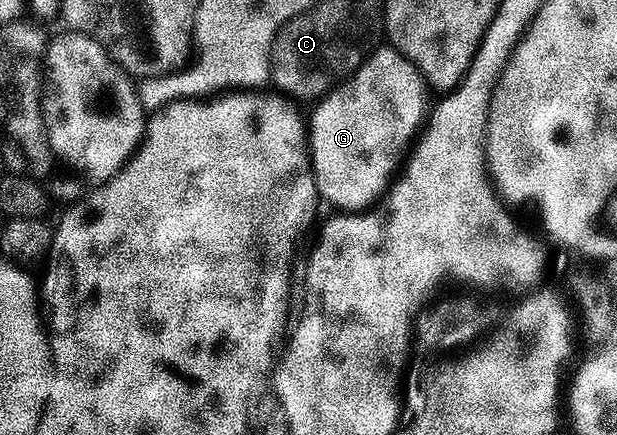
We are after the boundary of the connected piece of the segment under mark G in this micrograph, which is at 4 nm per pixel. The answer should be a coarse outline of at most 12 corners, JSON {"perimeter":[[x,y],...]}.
{"perimeter":[[383,46],[310,115],[319,198],[389,190],[426,119],[426,84]]}

